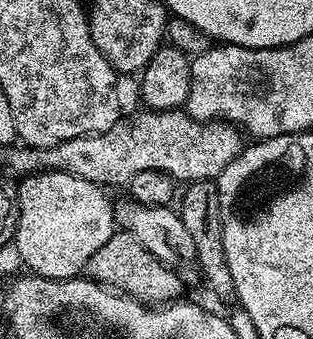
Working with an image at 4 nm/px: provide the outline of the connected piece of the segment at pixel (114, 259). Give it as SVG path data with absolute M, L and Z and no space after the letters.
M123 232L113 233L112 238L106 240L106 244L102 244L102 248L94 252L94 256L90 256L90 260L84 265L84 274L93 282L101 282L104 286L128 294L145 304L175 302L184 290L184 282L180 279L183 277L173 267L162 265L150 256L150 252L146 252L146 248L142 248L142 244L138 244L138 240L134 240L134 236Z

